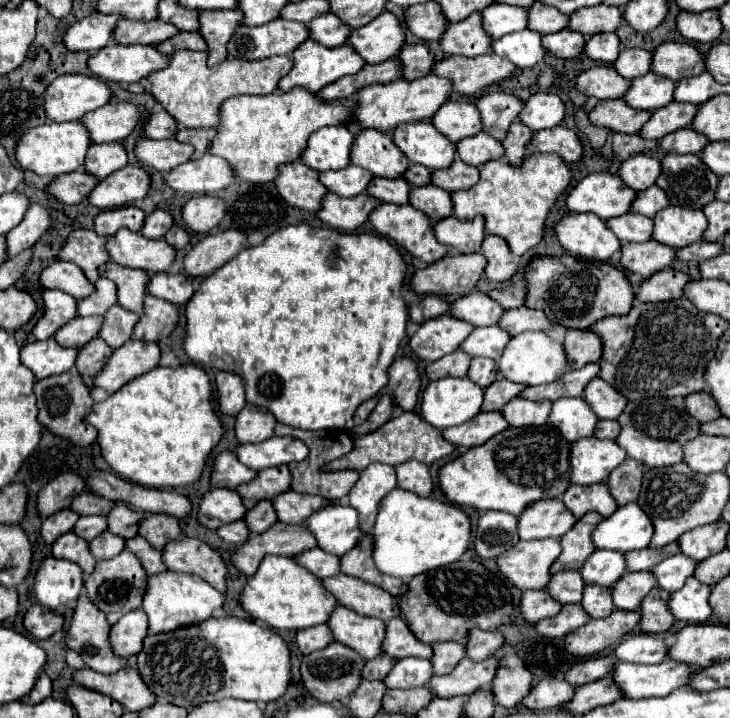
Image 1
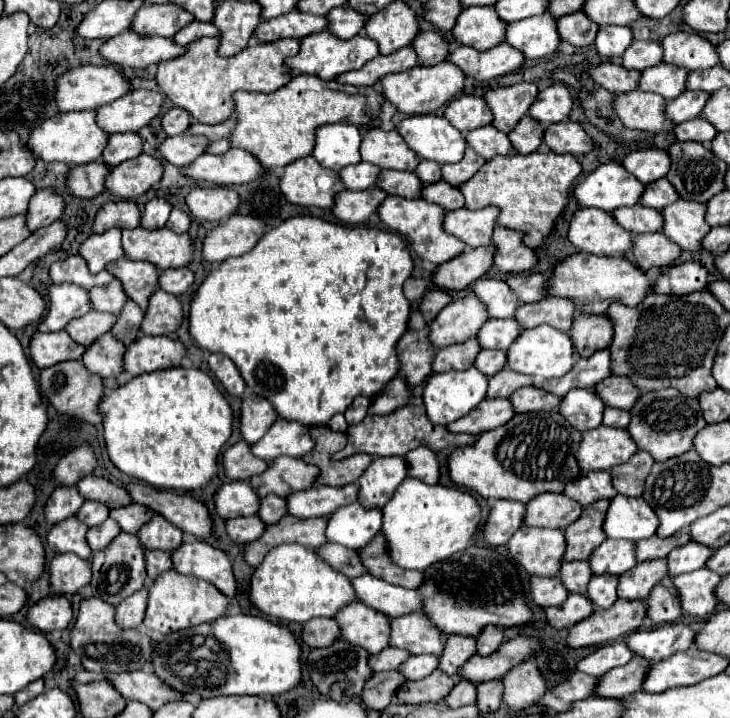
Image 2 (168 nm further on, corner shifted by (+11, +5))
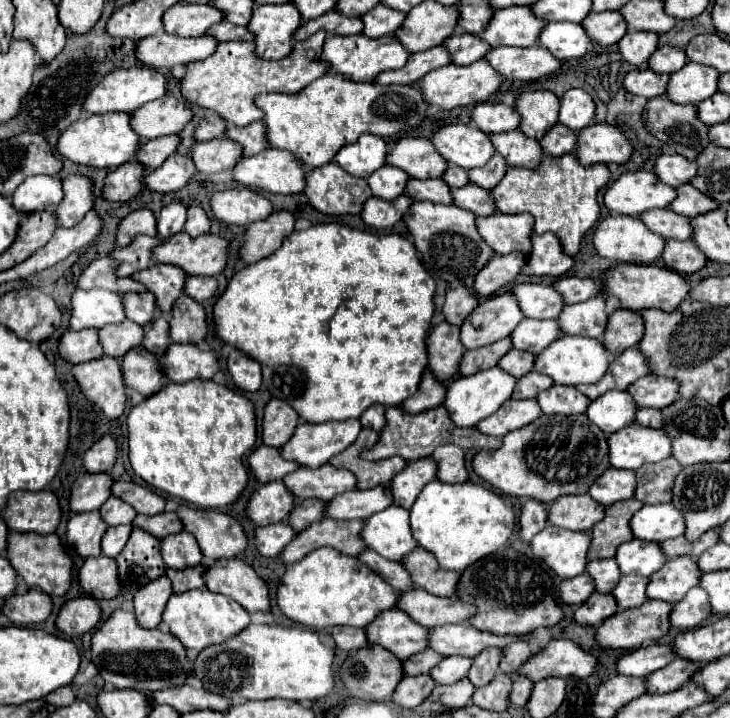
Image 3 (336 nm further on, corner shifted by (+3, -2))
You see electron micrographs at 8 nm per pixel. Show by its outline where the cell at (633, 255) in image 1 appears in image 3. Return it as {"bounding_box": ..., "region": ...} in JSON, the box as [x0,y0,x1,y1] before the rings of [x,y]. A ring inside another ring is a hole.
{"bounding_box":[663,239,707,275],"region":[[[669,239],[665,245],[665,251],[663,251],[663,259],[669,269],[675,269],[685,275],[699,271],[707,263],[707,257],[701,253],[701,249],[697,249],[695,241]]]}

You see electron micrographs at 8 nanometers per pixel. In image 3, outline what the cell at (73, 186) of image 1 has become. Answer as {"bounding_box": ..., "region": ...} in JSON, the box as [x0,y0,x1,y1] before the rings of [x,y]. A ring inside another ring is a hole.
{"bounding_box":[103,159,145,201],"region":[[[137,159],[127,161],[125,165],[113,169],[107,175],[103,197],[107,201],[129,201],[145,189],[143,179],[145,179],[145,167]]]}

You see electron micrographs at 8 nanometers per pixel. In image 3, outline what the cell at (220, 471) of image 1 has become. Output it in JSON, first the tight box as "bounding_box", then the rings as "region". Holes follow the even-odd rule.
{"bounding_box":[249,445,301,483],"region":[[[261,445],[249,455],[249,467],[251,467],[251,473],[257,477],[257,481],[269,483],[269,481],[281,481],[285,475],[297,471],[301,465],[295,461],[283,459],[277,447]]]}

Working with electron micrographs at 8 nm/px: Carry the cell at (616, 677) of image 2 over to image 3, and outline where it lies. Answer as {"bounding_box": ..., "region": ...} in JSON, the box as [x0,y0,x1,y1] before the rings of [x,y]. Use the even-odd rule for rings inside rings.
{"bounding_box":[647,657,701,693],"region":[[[677,657],[667,667],[659,669],[647,677],[647,689],[649,689],[649,693],[677,691],[677,689],[681,689],[681,685],[691,681],[691,677],[693,677],[693,673],[697,673],[697,669],[701,669],[701,663]]]}

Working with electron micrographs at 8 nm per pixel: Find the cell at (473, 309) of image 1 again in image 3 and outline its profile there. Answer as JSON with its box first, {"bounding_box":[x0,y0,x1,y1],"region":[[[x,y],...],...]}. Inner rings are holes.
{"bounding_box":[513,283,565,319],"region":[[[525,283],[525,285],[515,285],[513,293],[525,317],[531,319],[557,319],[565,307],[561,293],[557,293],[553,285]]]}

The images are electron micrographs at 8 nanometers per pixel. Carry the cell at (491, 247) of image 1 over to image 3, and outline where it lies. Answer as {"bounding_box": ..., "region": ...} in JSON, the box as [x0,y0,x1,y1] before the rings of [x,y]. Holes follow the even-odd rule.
{"bounding_box":[523,233,575,277],"region":[[[553,233],[533,235],[533,249],[527,257],[523,267],[525,275],[539,275],[539,277],[561,277],[569,273],[575,265],[573,257],[565,255],[561,249],[561,241]]]}

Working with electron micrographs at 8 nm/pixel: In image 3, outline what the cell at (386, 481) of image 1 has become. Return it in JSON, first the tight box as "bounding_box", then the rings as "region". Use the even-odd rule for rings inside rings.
{"bounding_box":[389,457,437,509],"region":[[[429,457],[429,459],[419,459],[419,461],[409,463],[401,473],[395,475],[395,479],[389,485],[389,489],[395,497],[395,505],[411,509],[411,505],[419,497],[421,489],[433,479],[437,479],[435,459]]]}

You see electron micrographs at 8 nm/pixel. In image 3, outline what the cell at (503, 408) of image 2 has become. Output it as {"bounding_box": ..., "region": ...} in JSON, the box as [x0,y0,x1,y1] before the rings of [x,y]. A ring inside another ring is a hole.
{"bounding_box":[477,399,541,437],"region":[[[509,399],[509,401],[505,401],[505,405],[501,405],[501,409],[497,413],[483,419],[477,425],[477,429],[485,435],[505,437],[507,433],[521,429],[527,423],[533,423],[539,415],[541,415],[541,407],[537,405],[535,399],[523,399],[523,401]]]}

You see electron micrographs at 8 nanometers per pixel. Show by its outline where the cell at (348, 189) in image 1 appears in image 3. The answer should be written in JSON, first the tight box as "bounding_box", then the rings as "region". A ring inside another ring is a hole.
{"bounding_box":[367,165,409,201],"region":[[[385,165],[385,167],[377,169],[377,173],[373,173],[367,181],[369,181],[373,195],[387,199],[387,201],[393,201],[395,197],[403,195],[405,185],[409,181],[409,175],[405,171],[401,171],[399,167]]]}

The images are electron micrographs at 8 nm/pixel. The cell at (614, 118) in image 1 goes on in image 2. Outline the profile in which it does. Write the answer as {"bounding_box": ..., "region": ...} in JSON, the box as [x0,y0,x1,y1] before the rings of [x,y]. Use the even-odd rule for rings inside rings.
{"bounding_box":[611,90,675,132],"region":[[[633,90],[627,94],[617,94],[611,106],[625,128],[645,132],[671,132],[675,126],[663,114],[665,100],[651,92]]]}

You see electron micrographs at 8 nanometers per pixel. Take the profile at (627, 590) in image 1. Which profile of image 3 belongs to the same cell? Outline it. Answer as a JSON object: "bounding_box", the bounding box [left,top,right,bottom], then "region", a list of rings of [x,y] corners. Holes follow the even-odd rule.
{"bounding_box":[647,555,701,603],"region":[[[683,555],[683,557],[673,557],[665,563],[665,569],[659,569],[657,573],[651,575],[651,583],[647,585],[647,597],[649,599],[661,599],[667,603],[677,603],[681,601],[681,597],[685,597],[685,593],[693,587],[699,585],[701,579],[701,569],[697,569],[697,559],[691,555]]]}

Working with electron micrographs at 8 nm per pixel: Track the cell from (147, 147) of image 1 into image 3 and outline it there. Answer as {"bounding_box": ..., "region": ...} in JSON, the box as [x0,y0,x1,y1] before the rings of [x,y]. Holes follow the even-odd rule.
{"bounding_box":[191,137,243,173],"region":[[[227,137],[213,139],[213,141],[203,141],[193,145],[191,157],[197,165],[199,173],[219,173],[233,169],[237,159],[241,159],[243,147]]]}

